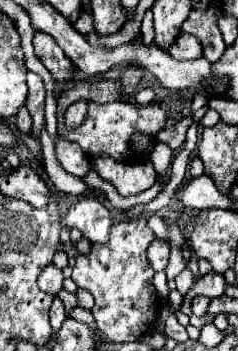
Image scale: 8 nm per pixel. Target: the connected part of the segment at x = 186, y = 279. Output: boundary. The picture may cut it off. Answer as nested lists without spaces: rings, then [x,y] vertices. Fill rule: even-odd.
[[[184,269],[184,271],[175,278],[176,289],[180,291],[182,295],[186,295],[186,293],[192,289],[194,283],[196,283],[196,279],[194,279],[194,273],[192,273],[190,269]]]

